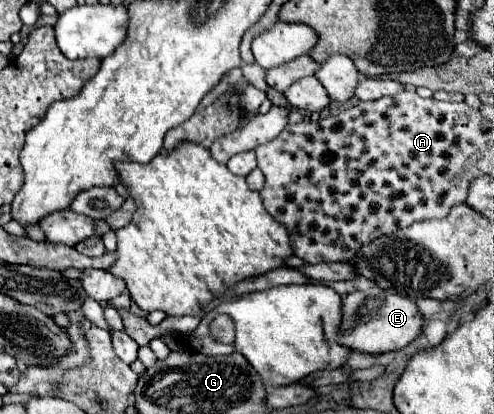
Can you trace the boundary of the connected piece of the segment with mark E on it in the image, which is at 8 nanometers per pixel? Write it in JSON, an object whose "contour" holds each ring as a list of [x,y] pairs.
{"contour":[[[382,287],[368,291],[354,291],[342,299],[344,315],[340,325],[340,343],[362,353],[388,353],[406,347],[422,333],[424,315],[418,305],[408,297],[398,297],[398,293],[386,293]]]}

